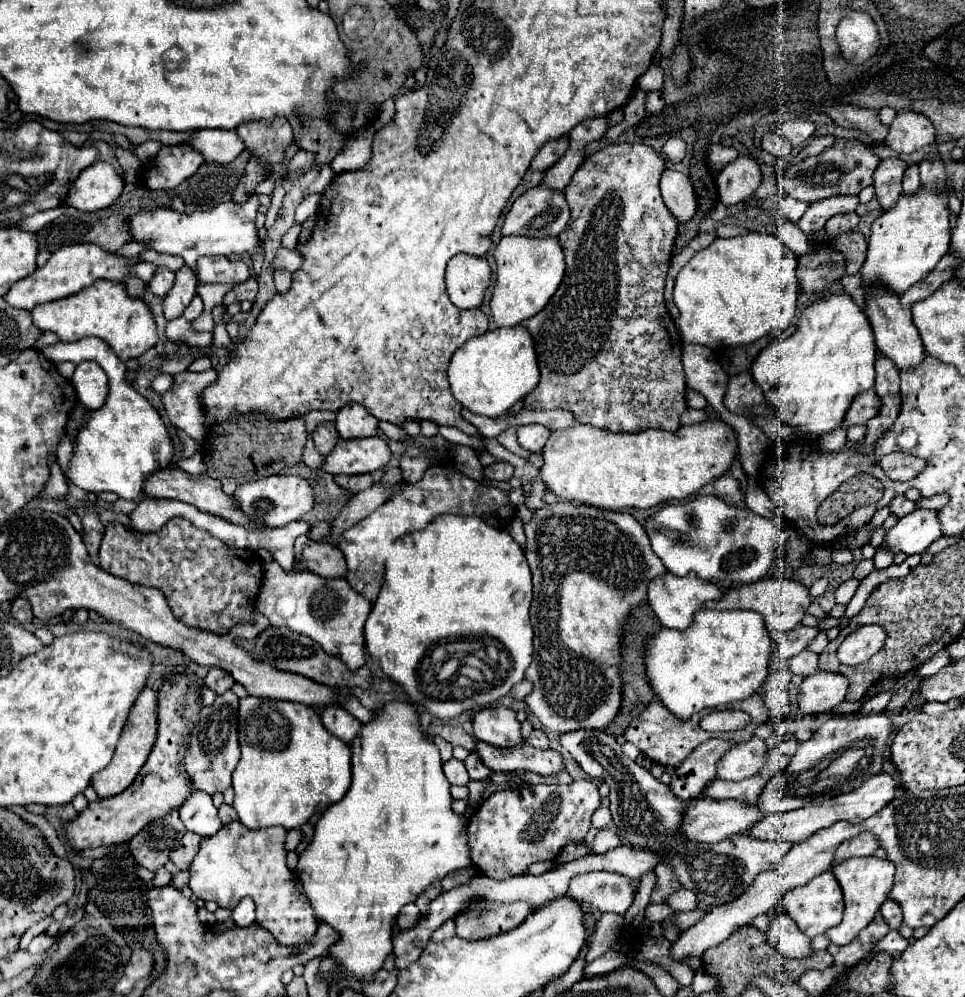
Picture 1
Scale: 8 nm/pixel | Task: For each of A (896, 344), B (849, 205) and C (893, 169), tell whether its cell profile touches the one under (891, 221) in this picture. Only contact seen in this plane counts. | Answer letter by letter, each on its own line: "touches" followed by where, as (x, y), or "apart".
A: touches (890, 292)
B: apart
C: touches (893, 205)

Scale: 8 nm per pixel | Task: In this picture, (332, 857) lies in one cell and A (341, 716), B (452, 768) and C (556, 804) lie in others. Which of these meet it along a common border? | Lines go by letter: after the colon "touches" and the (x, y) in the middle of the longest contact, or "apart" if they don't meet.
A: touches (356, 734)
B: touches (444, 774)
C: touches (468, 844)

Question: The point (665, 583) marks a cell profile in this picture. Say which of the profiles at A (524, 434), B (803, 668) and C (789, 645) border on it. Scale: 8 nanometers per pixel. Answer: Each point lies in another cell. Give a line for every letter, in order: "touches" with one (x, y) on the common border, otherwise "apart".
A: apart
B: apart
C: apart

